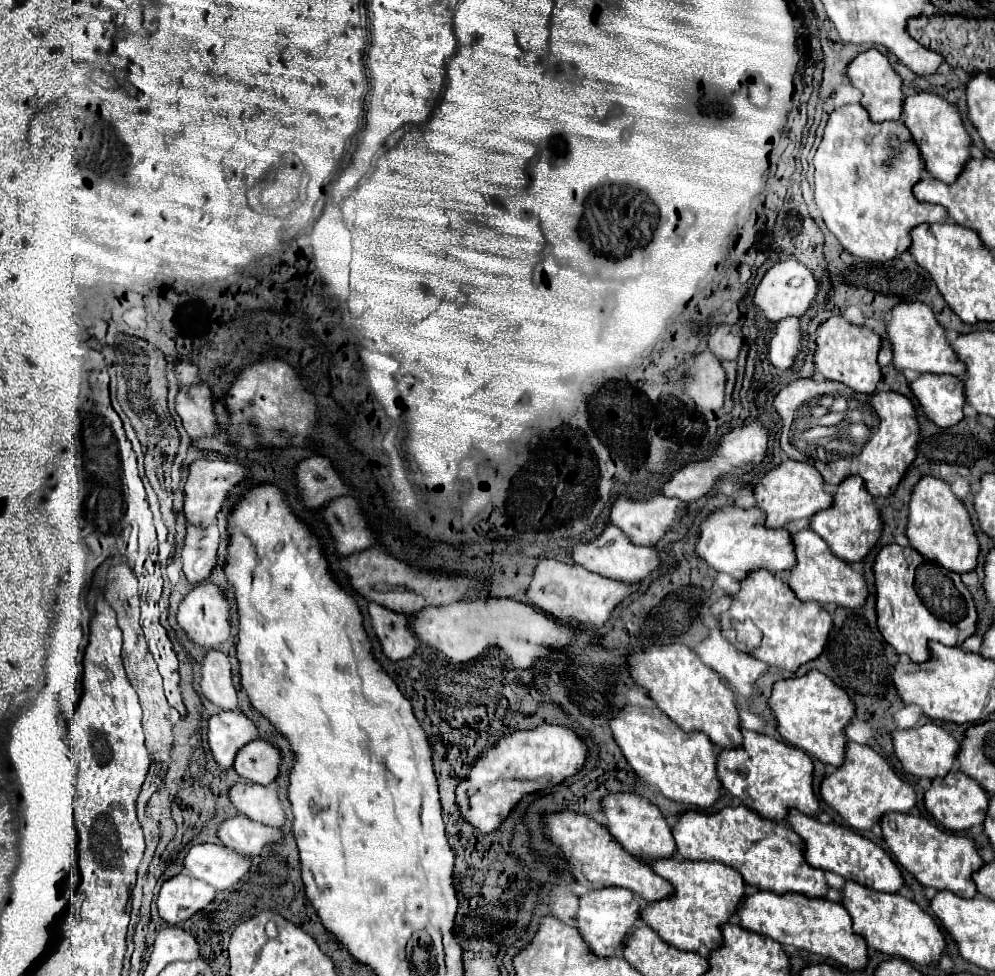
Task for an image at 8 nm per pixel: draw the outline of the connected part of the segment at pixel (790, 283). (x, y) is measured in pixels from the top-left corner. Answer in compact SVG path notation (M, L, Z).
M786 260L786 262L774 264L766 272L766 276L762 278L762 282L756 288L756 294L754 294L752 302L754 302L756 308L760 308L764 312L766 320L776 322L776 320L780 320L784 316L802 316L808 310L816 290L818 288L816 288L816 280L814 280L812 272L804 264L800 264L796 260Z

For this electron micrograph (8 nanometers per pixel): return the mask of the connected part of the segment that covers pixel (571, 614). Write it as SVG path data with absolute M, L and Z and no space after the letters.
M542 560L532 572L532 580L526 590L526 598L534 608L546 610L546 612L554 614L556 618L562 618L562 620L576 618L582 624L600 628L610 618L610 612L620 602L624 602L632 590L634 590L632 584L622 584L622 582L598 576L580 566L562 564L556 560Z

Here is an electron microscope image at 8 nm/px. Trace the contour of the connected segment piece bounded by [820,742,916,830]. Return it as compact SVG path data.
M856 742L846 744L846 758L836 772L824 776L820 784L820 798L836 810L854 830L870 830L888 812L908 812L916 804L912 786L902 782L886 760L868 746Z

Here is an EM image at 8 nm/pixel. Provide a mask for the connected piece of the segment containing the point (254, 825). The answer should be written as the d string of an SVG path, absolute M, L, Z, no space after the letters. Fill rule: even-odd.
M234 816L234 818L224 820L218 826L216 834L224 846L234 848L236 852L242 852L244 856L254 856L266 844L278 842L284 838L280 828L262 826L258 822L248 820L246 816Z

